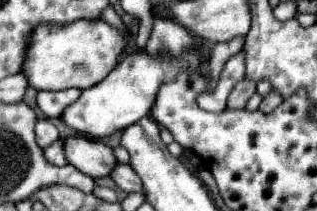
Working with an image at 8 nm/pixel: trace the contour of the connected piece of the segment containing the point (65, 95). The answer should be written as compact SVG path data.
M63 89L63 91L39 91L37 105L45 117L59 117L65 107L79 99L81 89Z

